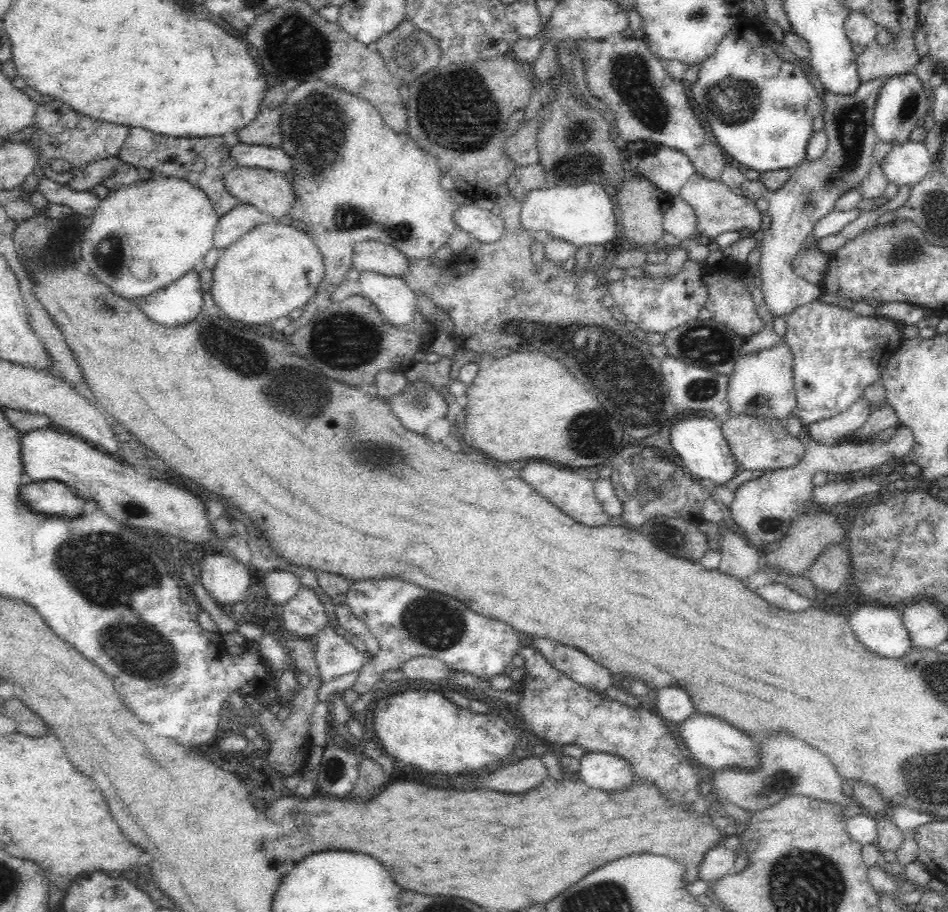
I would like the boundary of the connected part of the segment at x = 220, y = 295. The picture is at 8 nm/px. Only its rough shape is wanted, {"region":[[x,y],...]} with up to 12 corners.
{"region":[[265,221],[220,251],[221,315],[303,309],[324,263],[308,233]]}

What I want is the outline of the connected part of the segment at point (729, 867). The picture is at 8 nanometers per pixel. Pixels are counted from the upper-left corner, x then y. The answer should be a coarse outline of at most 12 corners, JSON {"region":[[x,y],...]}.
{"region":[[723,844],[708,848],[698,880],[712,885],[730,874],[734,853]]}

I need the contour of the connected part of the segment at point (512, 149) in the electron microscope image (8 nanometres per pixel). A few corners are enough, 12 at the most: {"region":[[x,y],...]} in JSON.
{"region":[[536,117],[505,142],[516,166],[539,162]]}

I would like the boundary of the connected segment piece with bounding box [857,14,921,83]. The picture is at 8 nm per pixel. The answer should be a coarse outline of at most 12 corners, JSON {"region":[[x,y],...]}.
{"region":[[916,14],[885,47],[872,41],[857,57],[861,83],[912,74],[921,60],[912,45]]}

